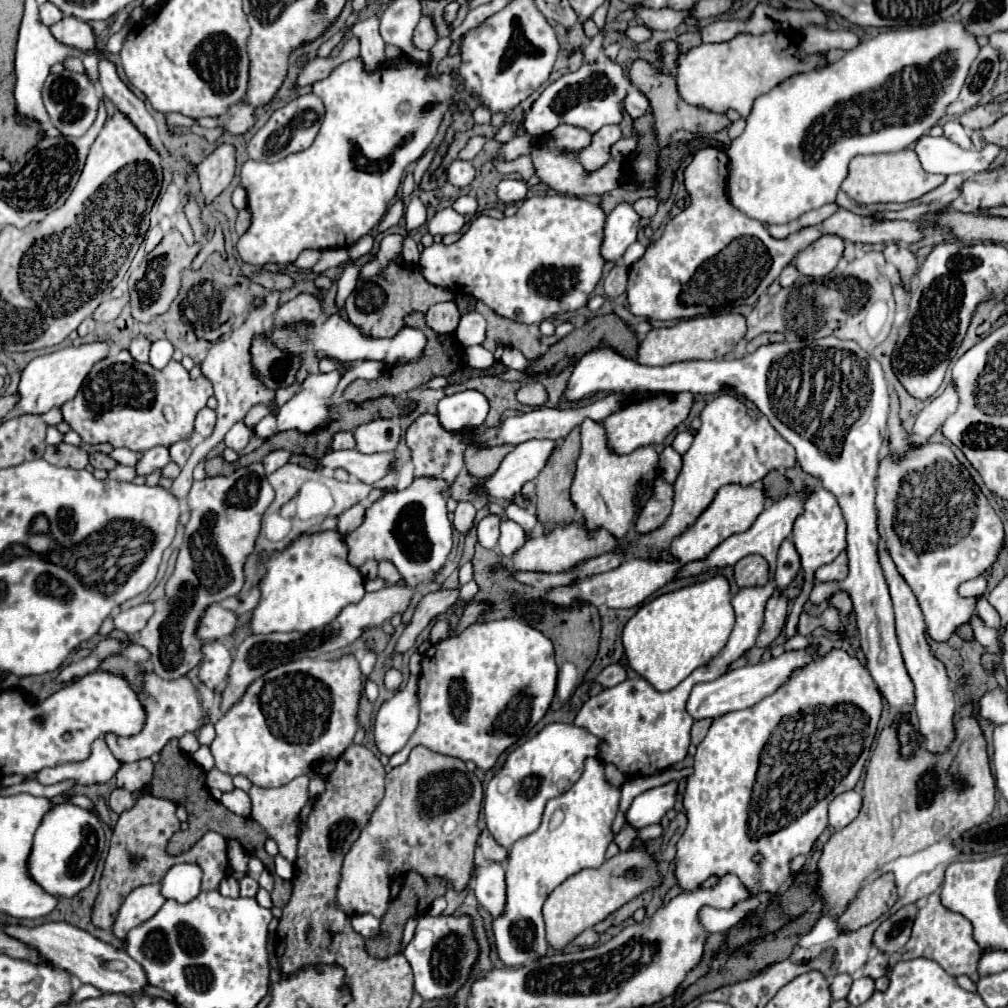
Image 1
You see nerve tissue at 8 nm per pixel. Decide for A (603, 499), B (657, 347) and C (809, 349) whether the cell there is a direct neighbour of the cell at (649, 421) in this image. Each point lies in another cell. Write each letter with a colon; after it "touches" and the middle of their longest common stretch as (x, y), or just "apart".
A: touches (616, 453)
B: apart
C: touches (674, 393)

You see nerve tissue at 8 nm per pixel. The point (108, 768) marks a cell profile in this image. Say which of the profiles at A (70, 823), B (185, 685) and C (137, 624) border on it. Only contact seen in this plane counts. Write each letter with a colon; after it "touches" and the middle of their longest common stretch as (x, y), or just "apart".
A: apart
B: touches (111, 751)
C: apart

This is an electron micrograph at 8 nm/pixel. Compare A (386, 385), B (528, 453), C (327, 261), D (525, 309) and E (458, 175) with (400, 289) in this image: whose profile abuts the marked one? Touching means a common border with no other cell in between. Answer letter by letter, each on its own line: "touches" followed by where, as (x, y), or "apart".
A: touches (412, 313)
B: apart
C: apart
D: touches (436, 285)
E: apart

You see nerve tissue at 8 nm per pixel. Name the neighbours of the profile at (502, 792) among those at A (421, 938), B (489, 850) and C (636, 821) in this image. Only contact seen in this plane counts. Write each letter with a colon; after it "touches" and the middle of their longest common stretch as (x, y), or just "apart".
A: apart
B: touches (493, 838)
C: apart

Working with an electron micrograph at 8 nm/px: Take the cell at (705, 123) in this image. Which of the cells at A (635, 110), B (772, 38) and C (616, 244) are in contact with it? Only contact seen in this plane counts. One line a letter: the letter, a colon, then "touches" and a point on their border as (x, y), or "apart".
A: touches (643, 95)
B: touches (683, 98)
C: apart

